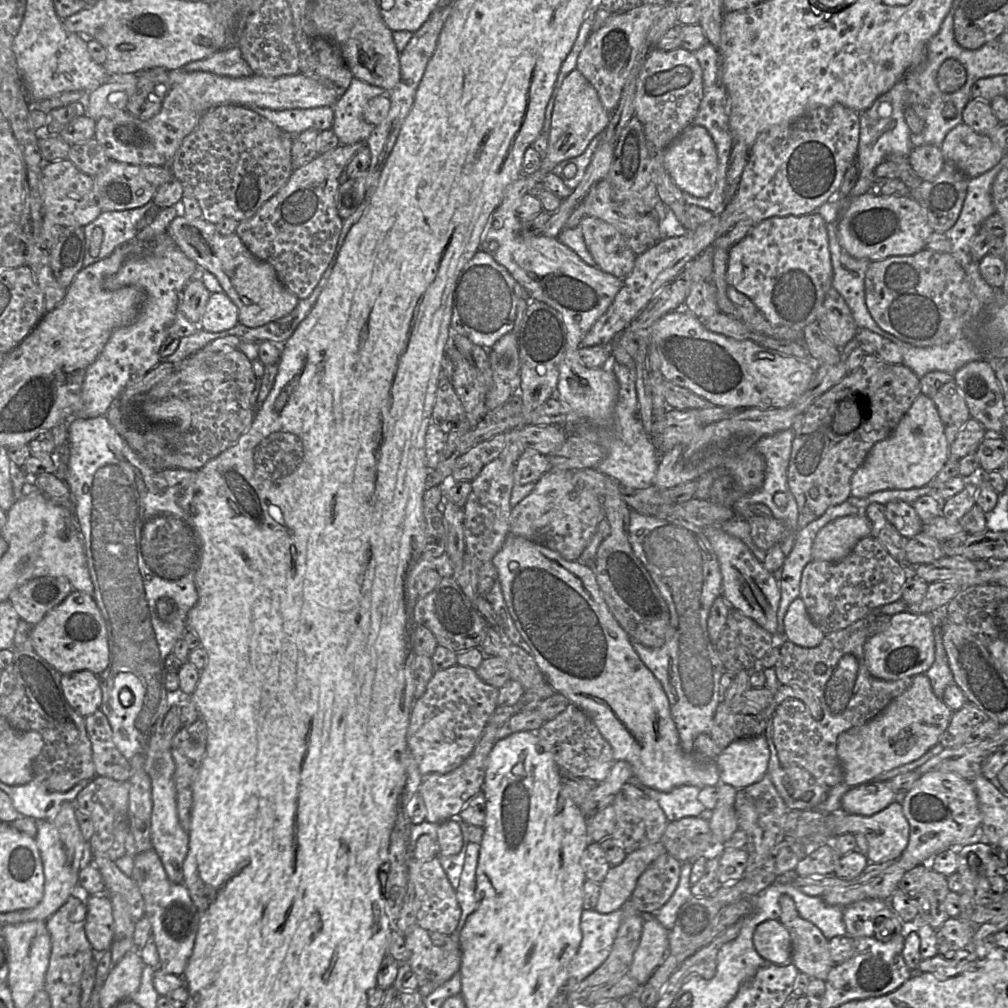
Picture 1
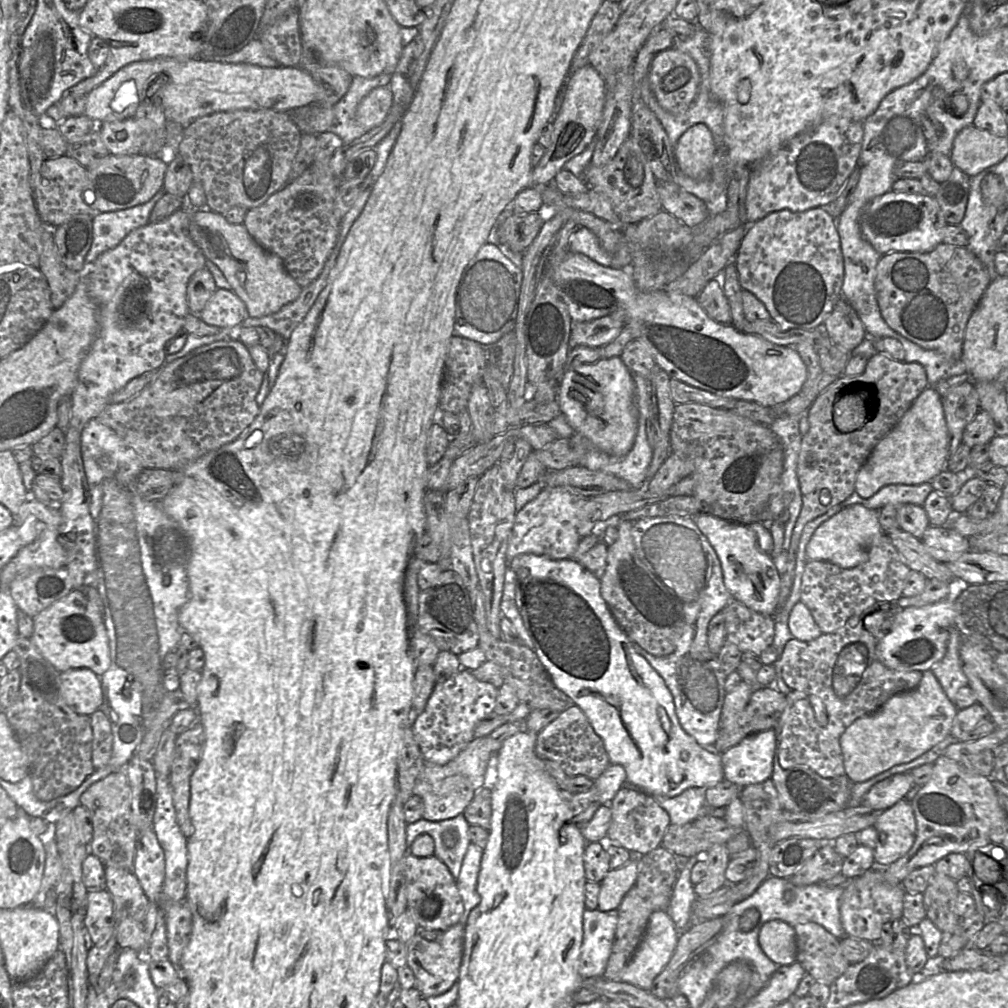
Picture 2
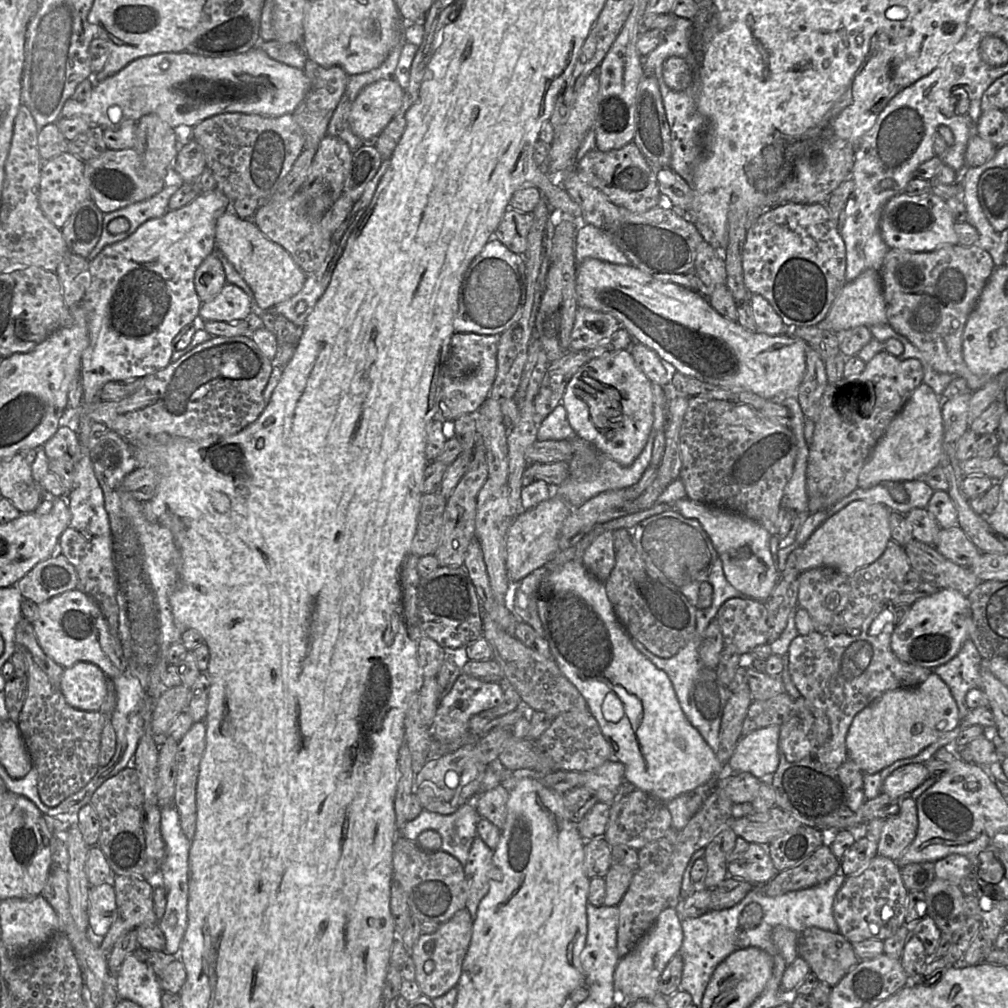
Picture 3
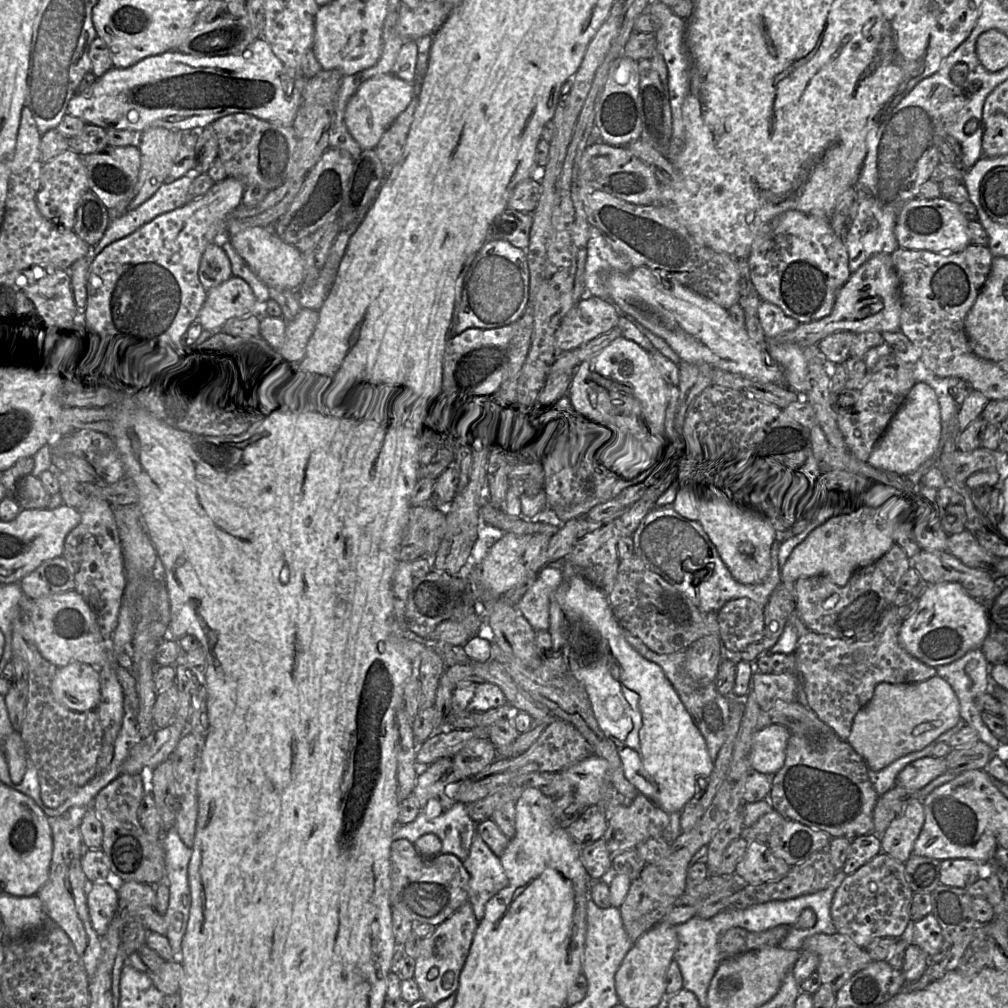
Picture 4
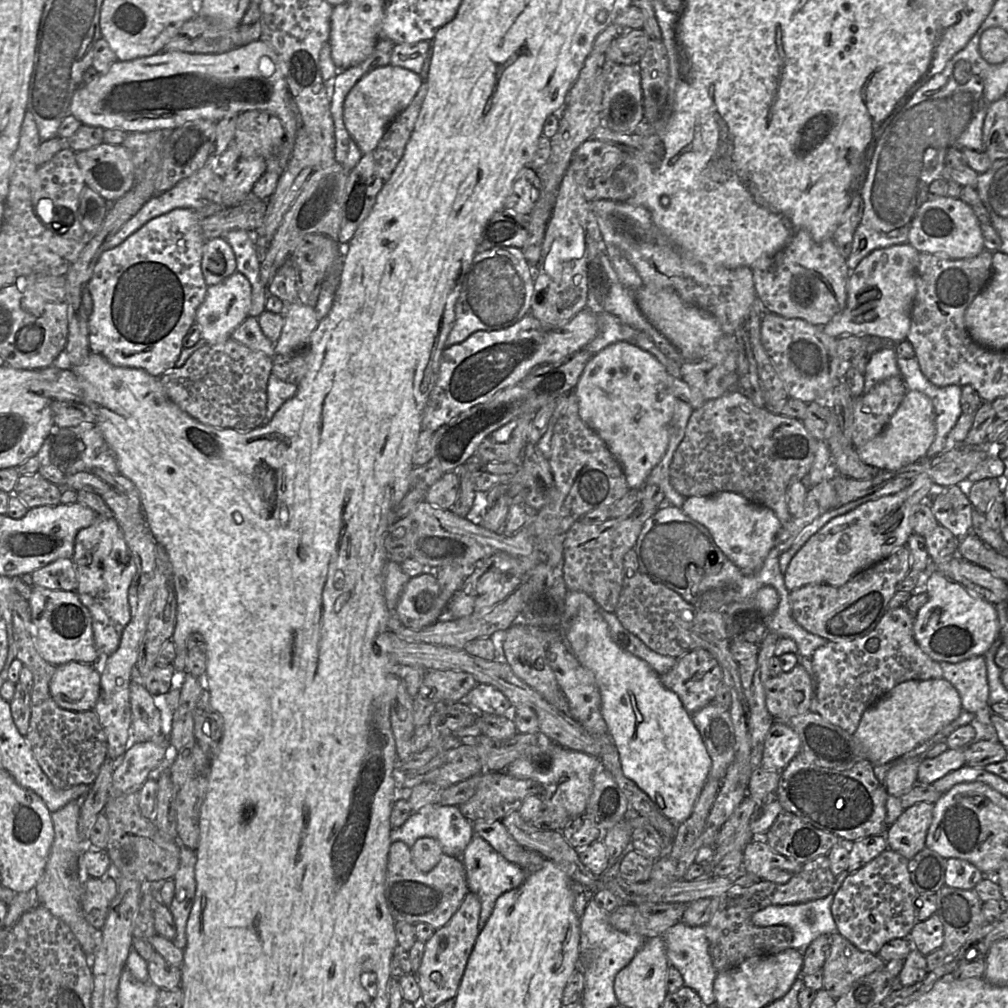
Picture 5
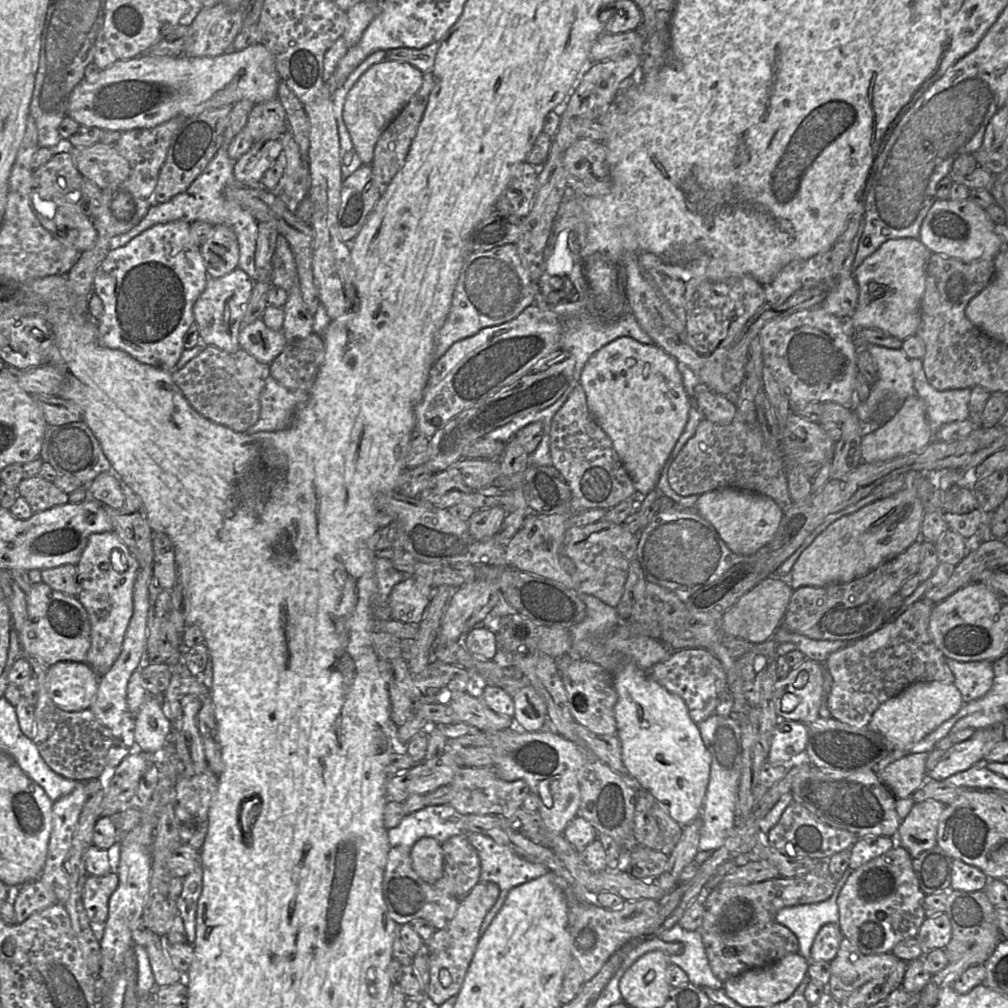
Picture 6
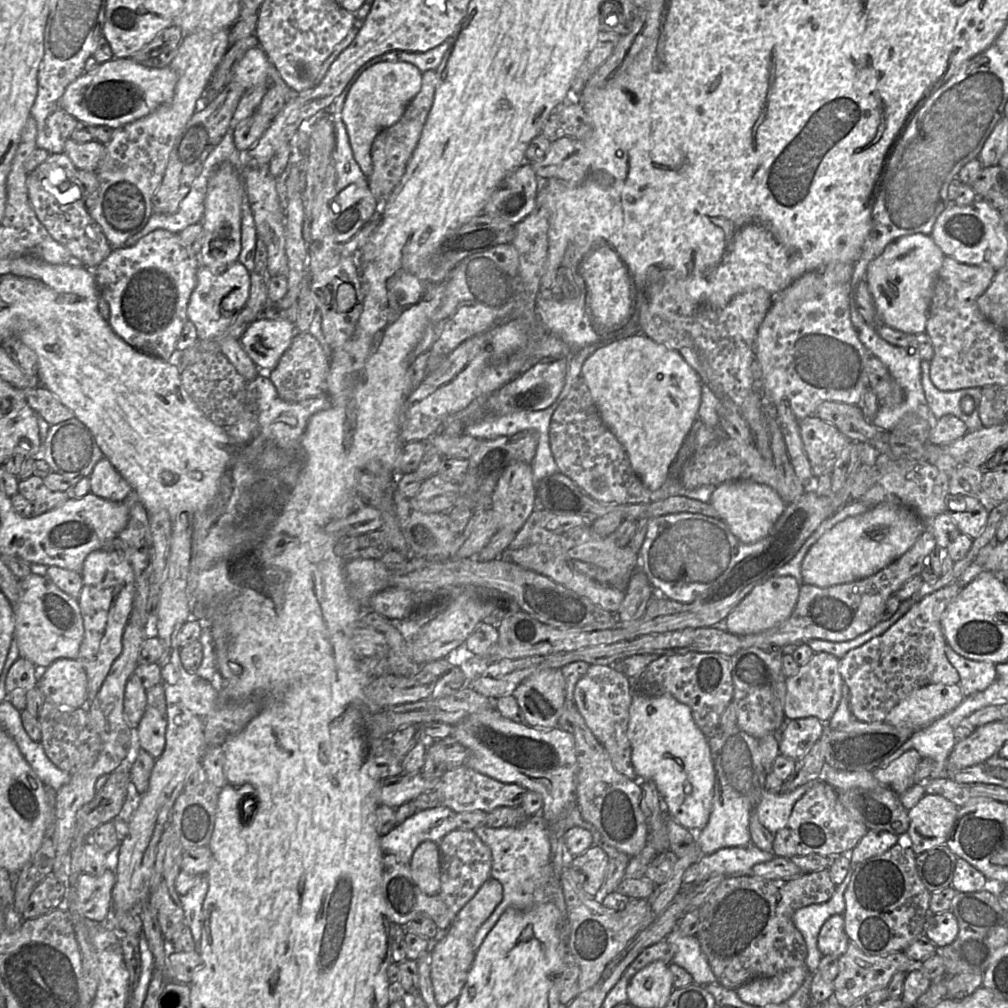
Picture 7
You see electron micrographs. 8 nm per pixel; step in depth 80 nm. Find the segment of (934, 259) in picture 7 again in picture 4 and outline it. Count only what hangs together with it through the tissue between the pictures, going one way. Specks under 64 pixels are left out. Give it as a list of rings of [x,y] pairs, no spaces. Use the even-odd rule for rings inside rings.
[[[875,254],[857,271],[850,274],[847,282],[839,290],[828,316],[810,324],[799,324],[794,331],[775,339],[777,342],[794,343],[805,348],[817,345],[822,339],[837,332],[897,332],[900,328],[900,313],[900,281],[891,254]]]

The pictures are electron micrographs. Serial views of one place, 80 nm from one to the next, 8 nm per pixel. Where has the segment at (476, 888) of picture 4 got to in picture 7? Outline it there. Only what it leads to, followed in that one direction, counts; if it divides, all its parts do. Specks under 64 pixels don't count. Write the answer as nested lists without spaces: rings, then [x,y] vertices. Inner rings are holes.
[[[541,813],[529,817],[527,821],[516,827],[492,828],[479,826],[474,829],[475,834],[491,850],[492,868],[490,876],[499,881],[503,888],[501,902],[474,936],[472,944],[475,952],[507,908],[512,907],[520,911],[526,911],[537,900],[541,899],[550,899],[558,907],[562,917],[561,931],[563,931],[563,940],[568,947],[567,907],[563,890],[559,883],[559,876],[556,875],[551,865],[550,835],[552,831]]]

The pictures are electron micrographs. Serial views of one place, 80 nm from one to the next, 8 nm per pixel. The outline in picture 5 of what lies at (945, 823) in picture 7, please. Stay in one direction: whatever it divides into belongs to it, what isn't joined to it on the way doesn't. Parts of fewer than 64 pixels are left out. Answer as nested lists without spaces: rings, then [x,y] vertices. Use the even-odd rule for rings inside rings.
[[[919,802],[906,808],[884,833],[888,849],[908,860],[925,848],[927,831],[932,822],[934,803]]]

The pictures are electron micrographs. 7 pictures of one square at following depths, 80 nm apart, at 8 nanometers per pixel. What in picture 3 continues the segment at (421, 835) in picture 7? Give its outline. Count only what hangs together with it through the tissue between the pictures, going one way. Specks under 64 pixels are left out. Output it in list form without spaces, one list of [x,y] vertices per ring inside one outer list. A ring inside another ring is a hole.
[[[473,803],[464,804],[449,815],[423,809],[415,819],[404,824],[397,836],[416,842],[421,832],[435,830],[442,839],[440,850],[452,855],[464,866],[477,837],[477,822],[481,818]]]

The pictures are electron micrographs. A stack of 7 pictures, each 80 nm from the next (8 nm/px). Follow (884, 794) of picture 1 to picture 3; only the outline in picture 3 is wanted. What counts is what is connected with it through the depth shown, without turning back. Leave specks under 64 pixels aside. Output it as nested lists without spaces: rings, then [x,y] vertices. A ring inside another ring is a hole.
[[[908,764],[898,768],[885,779],[882,793],[893,799],[909,797],[927,778],[928,771],[924,764]]]

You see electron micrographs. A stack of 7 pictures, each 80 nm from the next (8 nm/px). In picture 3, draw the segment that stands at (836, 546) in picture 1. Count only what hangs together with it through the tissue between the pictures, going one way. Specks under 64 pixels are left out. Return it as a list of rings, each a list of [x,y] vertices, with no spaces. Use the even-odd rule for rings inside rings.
[[[862,500],[849,503],[827,518],[811,535],[804,546],[797,548],[796,567],[800,573],[818,567],[830,567],[849,575],[873,563],[892,539],[889,525],[891,510],[883,504],[870,504]]]

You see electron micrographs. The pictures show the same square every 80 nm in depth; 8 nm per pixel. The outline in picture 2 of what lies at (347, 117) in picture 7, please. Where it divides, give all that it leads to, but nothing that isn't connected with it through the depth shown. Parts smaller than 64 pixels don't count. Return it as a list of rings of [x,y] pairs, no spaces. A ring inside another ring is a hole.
[[[389,86],[372,89],[356,109],[356,119],[366,131],[380,125],[392,107],[393,95]]]

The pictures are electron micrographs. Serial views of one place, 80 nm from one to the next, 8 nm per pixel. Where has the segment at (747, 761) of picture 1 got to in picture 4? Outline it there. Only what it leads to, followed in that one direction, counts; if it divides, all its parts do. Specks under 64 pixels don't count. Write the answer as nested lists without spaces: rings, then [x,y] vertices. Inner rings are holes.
[[[780,724],[756,732],[751,744],[751,769],[769,776],[776,774],[784,765],[790,736],[789,729]]]

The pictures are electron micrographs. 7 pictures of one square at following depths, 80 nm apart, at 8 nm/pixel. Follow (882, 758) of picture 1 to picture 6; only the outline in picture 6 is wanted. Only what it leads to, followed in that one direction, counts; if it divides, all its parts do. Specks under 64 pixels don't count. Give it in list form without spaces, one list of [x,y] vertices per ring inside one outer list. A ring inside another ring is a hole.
[[[915,682],[882,703],[873,713],[868,728],[883,734],[894,744],[895,750],[909,749],[954,716],[962,705],[961,693],[953,683]]]

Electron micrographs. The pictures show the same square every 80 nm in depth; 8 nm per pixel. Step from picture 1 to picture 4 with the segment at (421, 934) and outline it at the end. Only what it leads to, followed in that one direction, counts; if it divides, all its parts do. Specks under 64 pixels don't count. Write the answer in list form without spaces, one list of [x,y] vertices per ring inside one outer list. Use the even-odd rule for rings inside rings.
[[[467,901],[443,923],[437,925],[431,935],[421,939],[419,953],[415,958],[413,978],[418,985],[422,998],[437,1004],[456,993],[460,973],[468,957],[478,923],[471,903]],[[431,968],[438,968],[439,974],[435,979],[428,980],[427,974]]]

